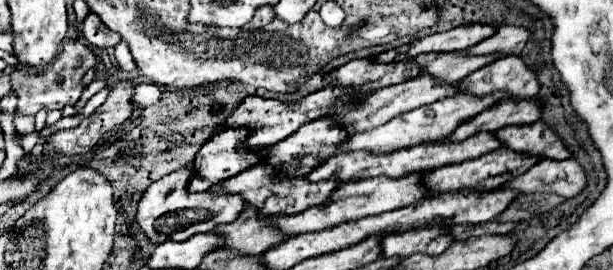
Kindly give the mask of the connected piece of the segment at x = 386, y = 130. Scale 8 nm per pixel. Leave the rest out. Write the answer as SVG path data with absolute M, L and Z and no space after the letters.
M456 94L452 98L442 98L430 106L420 106L418 110L410 110L398 118L392 118L390 122L362 134L350 136L342 146L340 152L354 152L354 150L372 150L372 152L392 152L398 148L410 148L414 144L422 142L434 142L448 138L462 122L474 118L482 110L494 106L502 100L502 94L490 94L490 98L470 98L468 94Z

